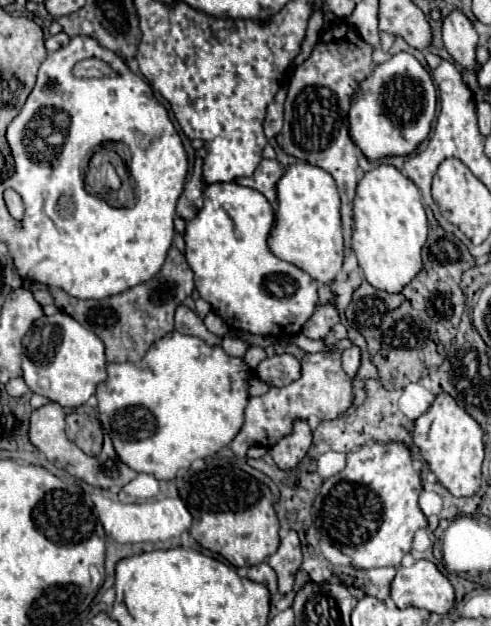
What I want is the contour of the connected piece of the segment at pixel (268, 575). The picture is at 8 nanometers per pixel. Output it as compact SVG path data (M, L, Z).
M267 563L249 567L249 571L247 571L247 579L257 581L257 583L265 583L265 585L269 587L271 595L277 593L277 577L275 577L275 571L273 571Z

